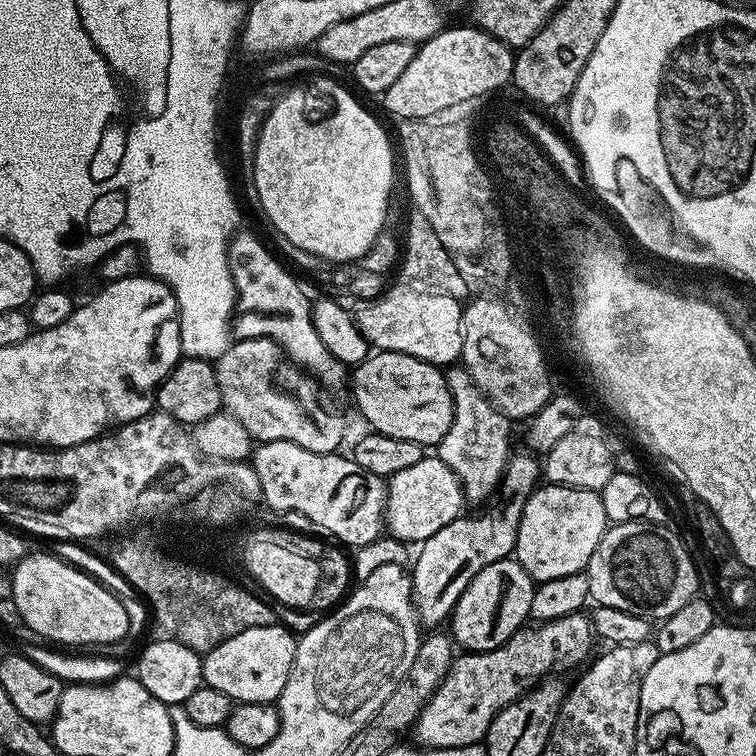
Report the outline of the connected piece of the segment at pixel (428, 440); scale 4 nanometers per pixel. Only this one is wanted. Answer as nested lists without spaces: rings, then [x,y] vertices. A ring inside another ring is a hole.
[[[377,351],[368,359],[355,365],[356,404],[364,415],[367,427],[373,432],[381,432],[392,438],[406,438],[408,442],[418,442],[425,446],[435,446],[450,430],[454,418],[452,391],[448,388],[447,375],[437,365],[427,364],[410,354]]]

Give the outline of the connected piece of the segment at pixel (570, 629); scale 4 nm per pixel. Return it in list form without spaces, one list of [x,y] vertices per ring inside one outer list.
[[[583,611],[566,614],[566,618],[545,620],[535,626],[525,626],[515,632],[506,643],[492,652],[469,652],[453,659],[452,668],[438,686],[438,690],[426,702],[420,717],[416,719],[414,729],[415,743],[425,748],[457,748],[480,744],[488,733],[490,722],[510,702],[524,695],[529,688],[535,688],[541,680],[549,675],[552,667],[568,668],[583,652],[592,648],[594,633],[592,621]]]

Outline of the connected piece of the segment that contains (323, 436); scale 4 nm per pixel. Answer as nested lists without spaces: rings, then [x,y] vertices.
[[[266,338],[237,339],[230,350],[226,350],[226,354],[222,354],[222,358],[214,363],[223,407],[246,426],[253,441],[285,440],[306,450],[323,453],[339,449],[339,444],[344,440],[344,412],[336,405],[332,397],[335,395],[315,376],[295,364],[275,342]]]

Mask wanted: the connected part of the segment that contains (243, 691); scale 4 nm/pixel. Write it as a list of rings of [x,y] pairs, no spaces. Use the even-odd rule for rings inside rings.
[[[279,623],[258,626],[226,638],[203,657],[204,684],[222,690],[234,702],[242,704],[271,704],[279,701],[294,666],[297,637],[291,636]]]

